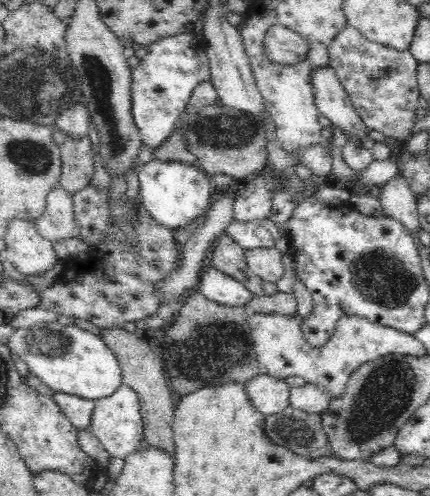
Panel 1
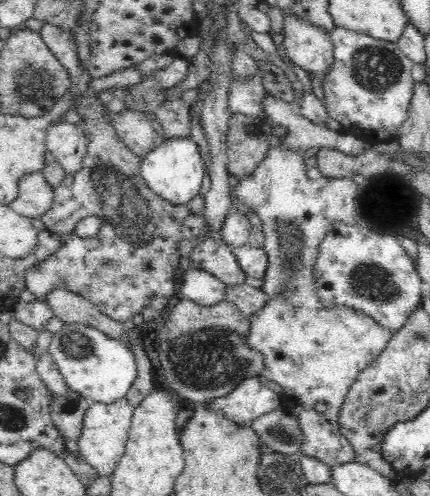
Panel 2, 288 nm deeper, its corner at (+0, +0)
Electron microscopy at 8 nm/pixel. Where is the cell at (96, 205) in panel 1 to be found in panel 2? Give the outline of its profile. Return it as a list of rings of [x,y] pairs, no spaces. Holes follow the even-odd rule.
[[[44,24],[40,36],[56,60],[70,72],[72,88],[80,102],[80,118],[88,116],[90,120],[90,126],[84,126],[84,130],[90,130],[90,142],[82,170],[76,176],[68,176],[54,188],[52,204],[40,220],[46,224],[46,230],[58,234],[72,232],[80,220],[92,214],[100,216],[104,226],[94,238],[82,240],[72,236],[72,240],[56,250],[56,254],[26,272],[26,284],[38,300],[44,300],[44,294],[54,288],[76,292],[92,302],[102,314],[122,324],[132,320],[134,314],[140,314],[140,310],[150,304],[152,294],[166,298],[174,294],[176,284],[172,276],[180,262],[176,248],[184,240],[180,236],[180,228],[192,212],[188,212],[186,206],[166,202],[148,188],[142,178],[142,158],[132,154],[124,142],[116,138],[108,118],[102,118],[104,108],[100,98],[92,98],[94,92],[84,98],[86,84],[92,76],[86,72],[86,66],[78,64],[78,42],[74,40],[74,34],[70,30]]]

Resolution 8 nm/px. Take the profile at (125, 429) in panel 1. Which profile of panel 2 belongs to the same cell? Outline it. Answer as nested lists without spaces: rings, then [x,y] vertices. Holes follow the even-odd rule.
[[[126,398],[118,400],[114,404],[92,402],[92,406],[86,410],[82,434],[76,440],[76,448],[78,448],[78,456],[82,458],[82,462],[86,462],[90,468],[94,468],[98,478],[112,478],[120,458],[126,452],[128,434],[132,430],[132,418],[134,418],[134,408],[130,406],[130,402],[126,402]]]

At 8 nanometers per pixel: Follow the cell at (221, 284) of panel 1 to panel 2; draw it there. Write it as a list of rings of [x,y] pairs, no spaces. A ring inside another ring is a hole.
[[[188,270],[182,274],[180,296],[200,306],[214,306],[226,300],[226,284],[204,270]]]

